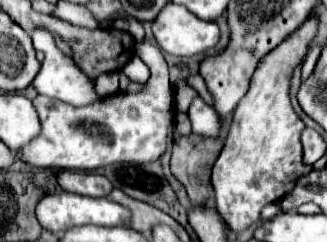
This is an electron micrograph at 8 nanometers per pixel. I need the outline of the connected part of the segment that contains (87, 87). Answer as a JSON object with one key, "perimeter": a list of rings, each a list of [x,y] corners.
{"perimeter":[[[36,29],[32,33],[32,41],[34,41],[34,47],[44,51],[44,55],[46,55],[38,75],[32,81],[32,87],[36,89],[38,95],[46,95],[50,99],[58,99],[58,101],[72,103],[72,105],[84,105],[84,103],[90,103],[90,101],[98,99],[98,95],[94,93],[94,83],[86,81],[86,77],[82,77],[82,71],[74,65],[74,61],[70,61],[70,57],[66,57],[64,53],[58,51],[58,47],[54,43],[54,37],[48,31]]]}

